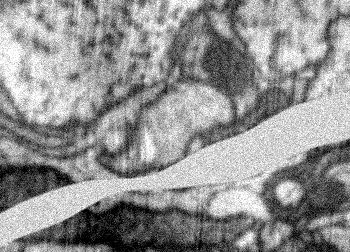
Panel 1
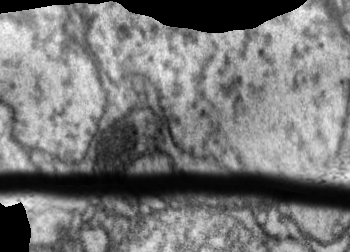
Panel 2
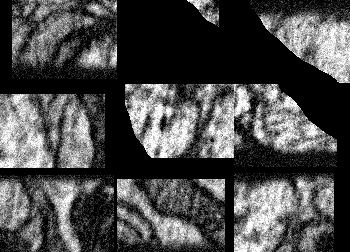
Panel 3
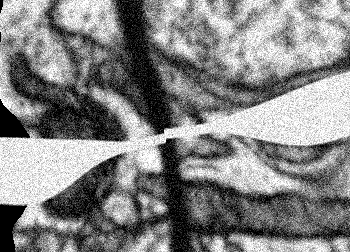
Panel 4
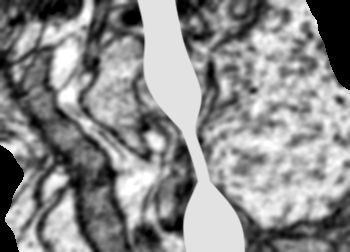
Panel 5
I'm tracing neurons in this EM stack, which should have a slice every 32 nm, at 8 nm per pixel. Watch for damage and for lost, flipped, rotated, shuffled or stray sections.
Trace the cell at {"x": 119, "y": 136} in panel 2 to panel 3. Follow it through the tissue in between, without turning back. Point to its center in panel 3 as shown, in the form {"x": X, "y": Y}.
{"x": 325, "y": 240}

